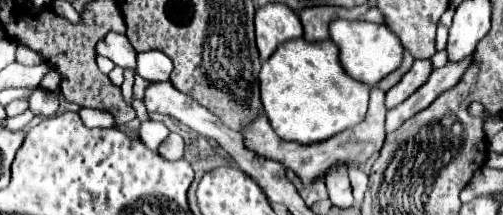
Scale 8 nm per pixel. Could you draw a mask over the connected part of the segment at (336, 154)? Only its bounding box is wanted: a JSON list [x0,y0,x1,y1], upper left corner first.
[240,89,386,187]

